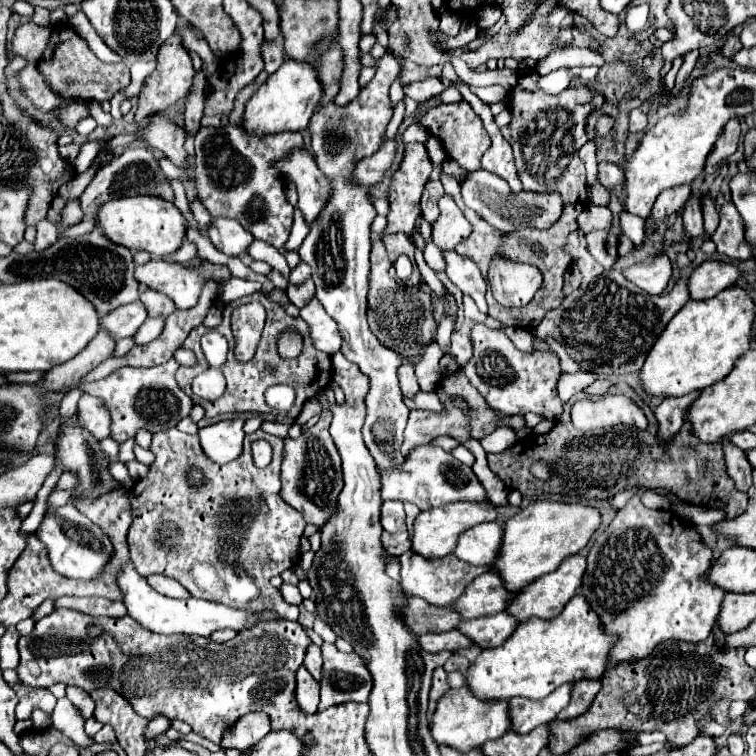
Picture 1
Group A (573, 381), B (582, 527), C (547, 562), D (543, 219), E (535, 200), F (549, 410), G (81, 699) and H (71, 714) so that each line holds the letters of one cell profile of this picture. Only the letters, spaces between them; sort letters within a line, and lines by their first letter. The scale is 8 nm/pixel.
A
B C
D E
F
G
H

